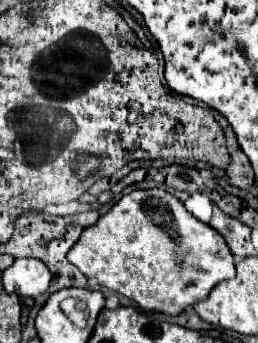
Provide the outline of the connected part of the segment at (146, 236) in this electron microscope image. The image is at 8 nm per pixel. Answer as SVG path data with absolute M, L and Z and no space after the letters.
M138 189L124 195L110 207L106 215L84 229L80 239L70 249L68 261L76 265L88 279L96 279L100 285L122 293L124 297L136 301L144 311L158 311L164 315L180 315L196 301L208 297L214 285L236 275L234 257L220 233L198 221L174 195L164 189Z

